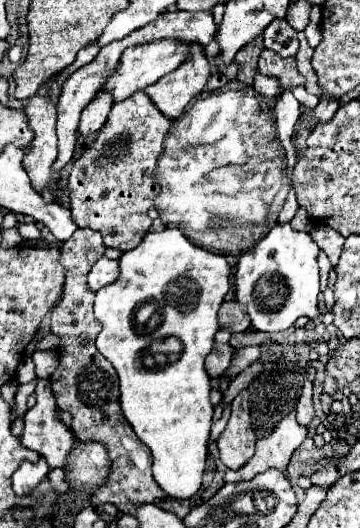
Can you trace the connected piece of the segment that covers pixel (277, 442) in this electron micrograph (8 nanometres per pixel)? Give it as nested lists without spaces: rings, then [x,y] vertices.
[[[291,411],[287,417],[281,419],[281,423],[275,427],[275,431],[269,437],[257,441],[255,455],[247,465],[243,465],[243,469],[225,473],[225,481],[227,483],[249,481],[257,473],[263,473],[269,467],[285,471],[291,461],[291,455],[299,449],[305,437],[307,437],[307,429],[297,423],[295,411]]]

